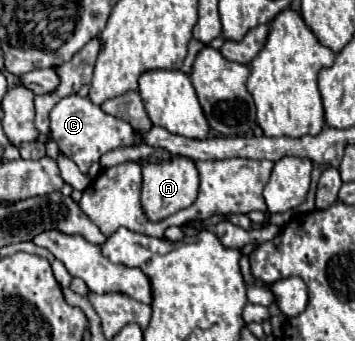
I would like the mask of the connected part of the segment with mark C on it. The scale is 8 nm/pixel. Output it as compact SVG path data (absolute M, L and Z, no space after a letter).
M70 94L56 102L56 106L50 110L50 130L60 152L74 160L82 174L88 174L90 166L108 150L140 142L136 140L136 132L128 122L116 120L116 116L102 112L96 104L92 104L88 98L80 98L78 94Z

